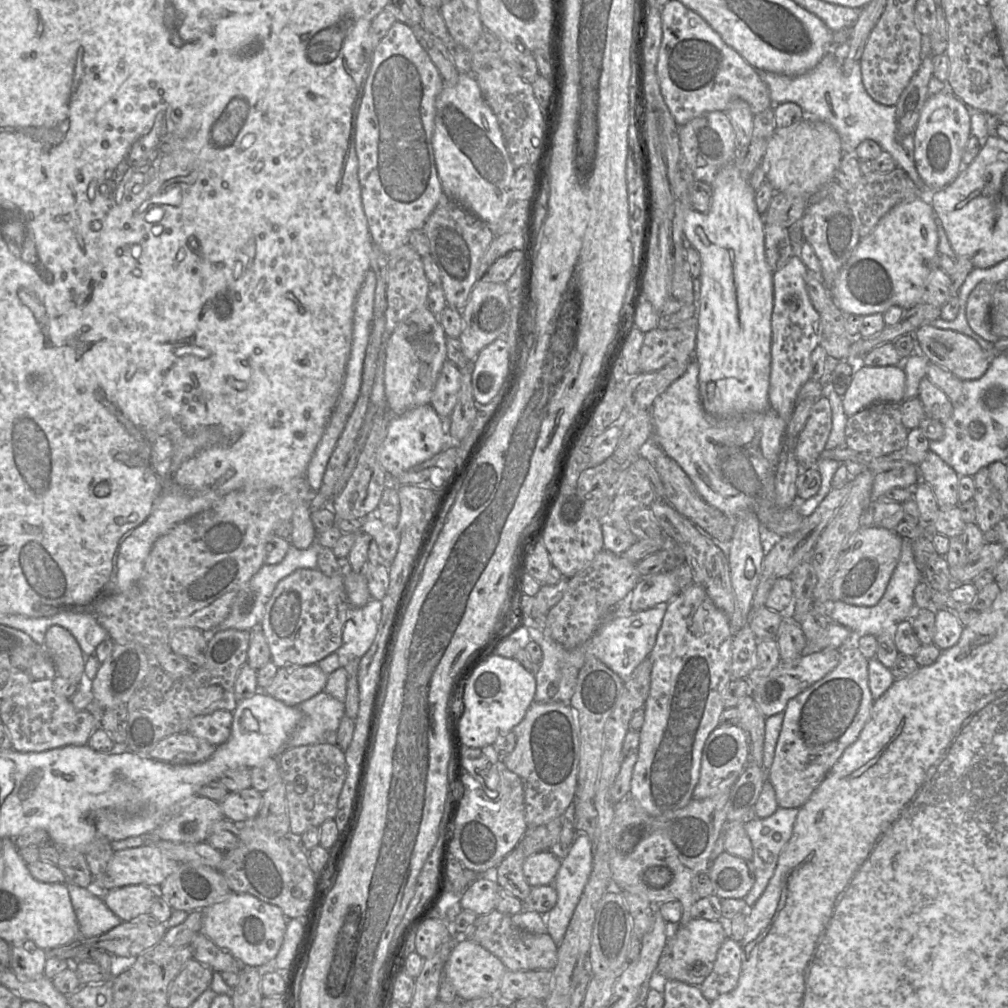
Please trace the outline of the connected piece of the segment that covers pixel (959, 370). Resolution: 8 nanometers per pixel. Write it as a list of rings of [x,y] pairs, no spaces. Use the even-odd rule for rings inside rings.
[[[931,325],[920,326],[913,333],[918,351],[929,362],[936,364],[962,381],[982,377],[989,368],[991,357],[973,338],[952,330],[942,330]]]

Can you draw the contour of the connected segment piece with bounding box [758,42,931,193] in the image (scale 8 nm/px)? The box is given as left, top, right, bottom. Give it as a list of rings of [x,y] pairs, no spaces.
[[[848,42],[835,45],[827,52],[816,67],[804,74],[786,76],[767,71],[758,71],[767,86],[773,104],[796,103],[806,116],[817,118],[834,128],[838,133],[843,154],[855,154],[856,147],[865,139],[877,142],[887,151],[911,179],[921,193],[929,192],[920,178],[914,162],[914,135],[900,137],[896,127],[896,106],[887,106],[874,101],[867,93],[861,76],[860,63],[856,62],[849,74],[843,73],[843,60],[849,50]]]

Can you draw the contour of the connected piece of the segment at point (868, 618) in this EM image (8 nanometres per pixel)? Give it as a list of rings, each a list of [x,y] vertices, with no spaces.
[[[903,538],[899,562],[879,603],[875,606],[854,606],[839,601],[833,602],[830,604],[829,620],[847,627],[855,637],[895,635],[901,622],[913,619],[914,591],[921,580],[924,580],[923,568],[916,562],[913,540]]]

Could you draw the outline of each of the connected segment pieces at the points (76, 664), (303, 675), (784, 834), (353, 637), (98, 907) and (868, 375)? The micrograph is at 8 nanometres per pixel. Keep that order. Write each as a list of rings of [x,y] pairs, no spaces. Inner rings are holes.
[[[54,625],[46,632],[45,649],[53,661],[57,675],[79,684],[86,656],[75,637],[67,629]]]
[[[317,664],[278,668],[272,682],[263,690],[288,706],[302,702],[324,691],[328,675]]]
[[[780,808],[770,817],[755,818],[744,824],[753,846],[752,863],[756,880],[745,897],[748,907],[753,907],[774,875],[780,854],[792,837],[798,815],[797,808]]]
[[[371,598],[361,608],[350,605],[343,629],[343,644],[335,652],[340,667],[346,667],[353,660],[360,660],[372,645],[382,616],[382,601]]]
[[[66,884],[79,926],[78,939],[100,936],[123,922],[92,889]]]
[[[902,365],[856,367],[851,384],[842,397],[847,417],[876,403],[901,403],[905,392]]]

